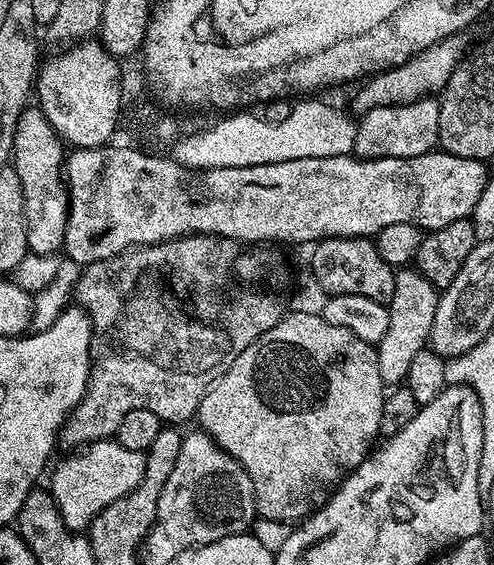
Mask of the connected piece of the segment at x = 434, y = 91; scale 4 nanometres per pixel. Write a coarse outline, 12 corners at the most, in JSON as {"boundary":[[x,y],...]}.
{"boundary":[[452,33],[368,78],[354,114],[440,94],[467,52]]}

